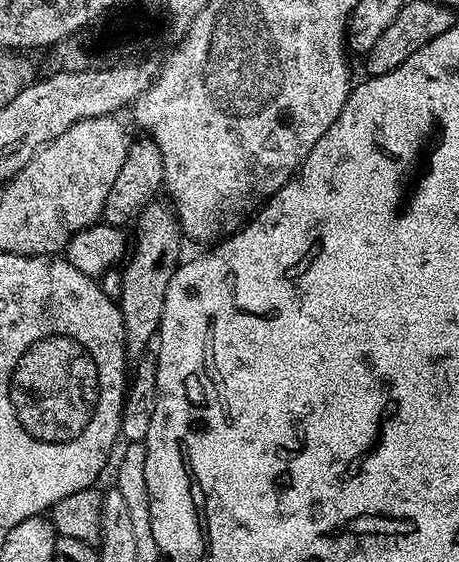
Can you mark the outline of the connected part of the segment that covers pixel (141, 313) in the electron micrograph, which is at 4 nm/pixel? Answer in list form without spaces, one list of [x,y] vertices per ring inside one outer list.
[[[153,202],[140,211],[134,221],[136,241],[131,241],[130,251],[122,264],[120,295],[118,303],[124,323],[124,351],[129,357],[140,358],[145,355],[148,343],[157,339],[162,322],[162,306],[166,306],[166,286],[181,263],[180,222],[171,203]]]

